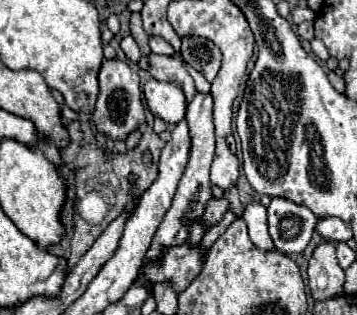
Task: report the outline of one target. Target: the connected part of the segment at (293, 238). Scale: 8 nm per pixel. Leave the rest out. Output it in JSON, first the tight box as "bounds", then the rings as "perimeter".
{"bounds":[269,198,319,254],"perimeter":[[[273,198],[269,208],[269,236],[283,254],[303,252],[315,232],[319,218],[305,206],[285,198]]]}

